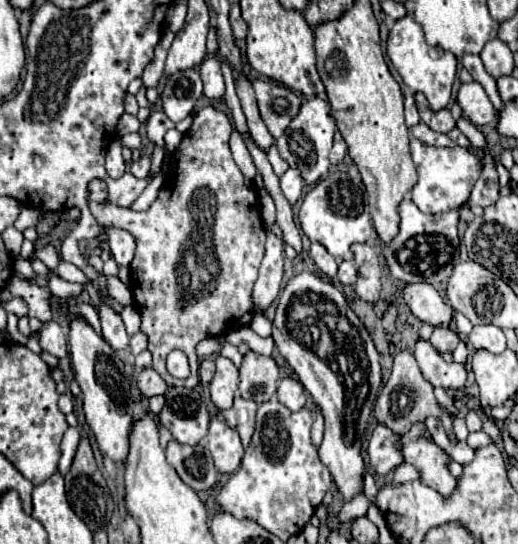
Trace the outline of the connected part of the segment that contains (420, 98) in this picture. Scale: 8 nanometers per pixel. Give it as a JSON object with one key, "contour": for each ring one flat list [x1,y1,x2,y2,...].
{"contour":[[422,93,416,95,416,105,418,105,418,111,420,111,420,119,422,119,430,129,434,129,434,131,438,131,438,133,448,133,448,131,456,125,454,117,450,115,448,109,432,111,430,105,428,105,428,101,426,101,426,97,424,97]]}

